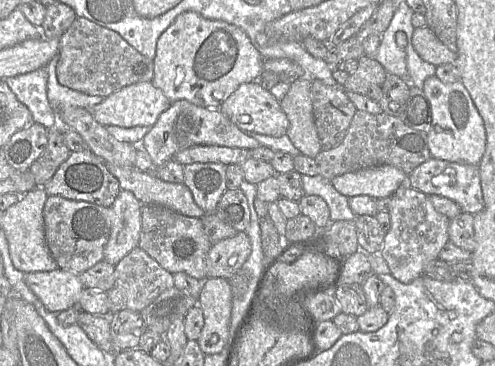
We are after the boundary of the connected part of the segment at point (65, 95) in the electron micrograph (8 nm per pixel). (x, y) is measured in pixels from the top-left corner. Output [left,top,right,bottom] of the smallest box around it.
[47,55,103,112]

